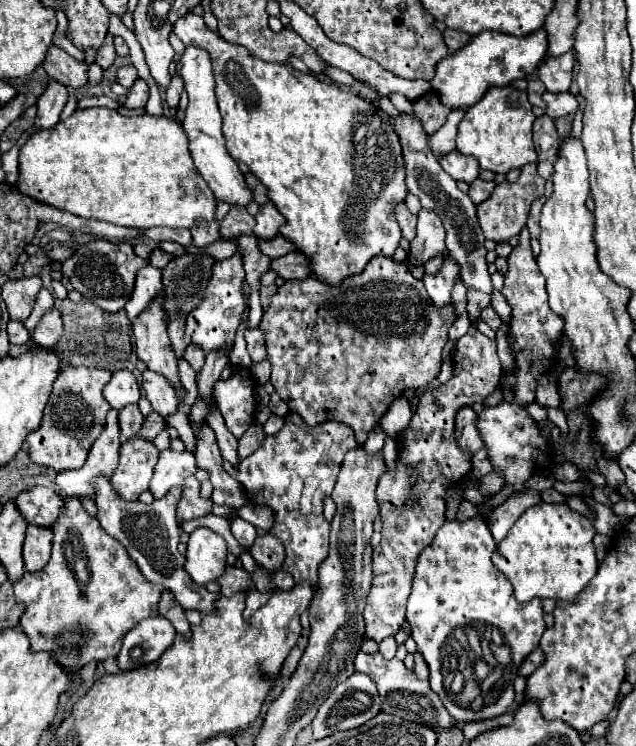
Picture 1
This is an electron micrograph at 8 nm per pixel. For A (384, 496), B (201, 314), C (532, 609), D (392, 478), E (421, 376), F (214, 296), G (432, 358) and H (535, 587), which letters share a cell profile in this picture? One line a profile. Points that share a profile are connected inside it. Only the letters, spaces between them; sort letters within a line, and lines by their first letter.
A D
B F
C
E G
H

